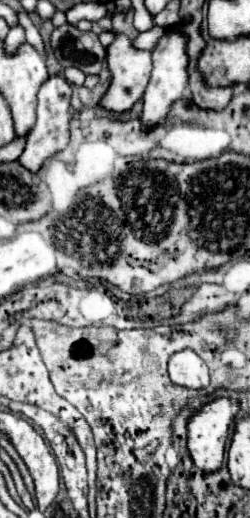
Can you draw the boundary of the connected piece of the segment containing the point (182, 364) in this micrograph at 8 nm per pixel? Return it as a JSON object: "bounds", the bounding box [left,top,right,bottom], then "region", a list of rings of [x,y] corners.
{"bounds":[168,348,208,388],"region":[[[190,348],[174,352],[168,360],[168,376],[174,384],[186,388],[204,388],[208,386],[208,366],[206,362]]]}

